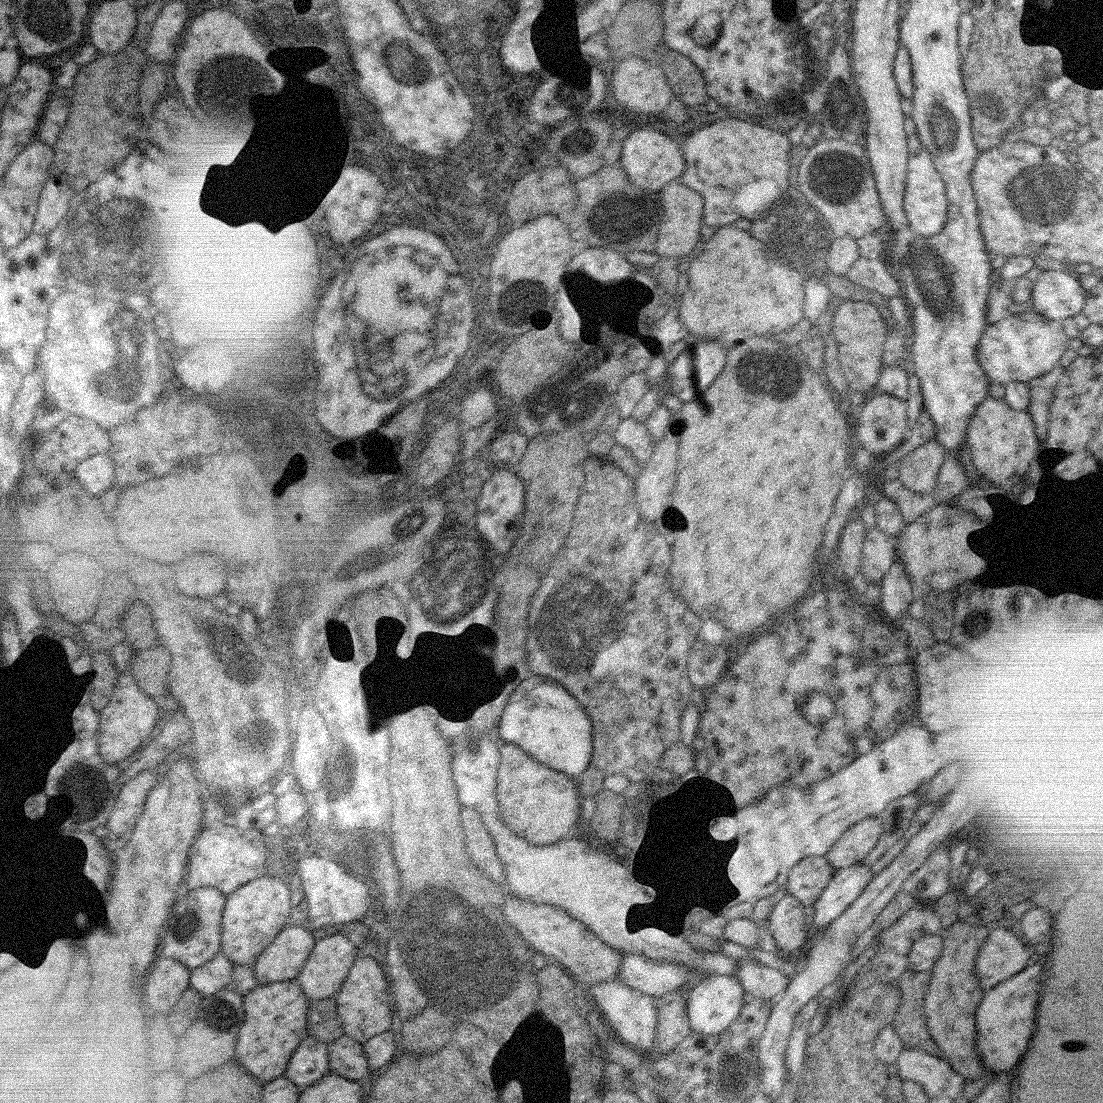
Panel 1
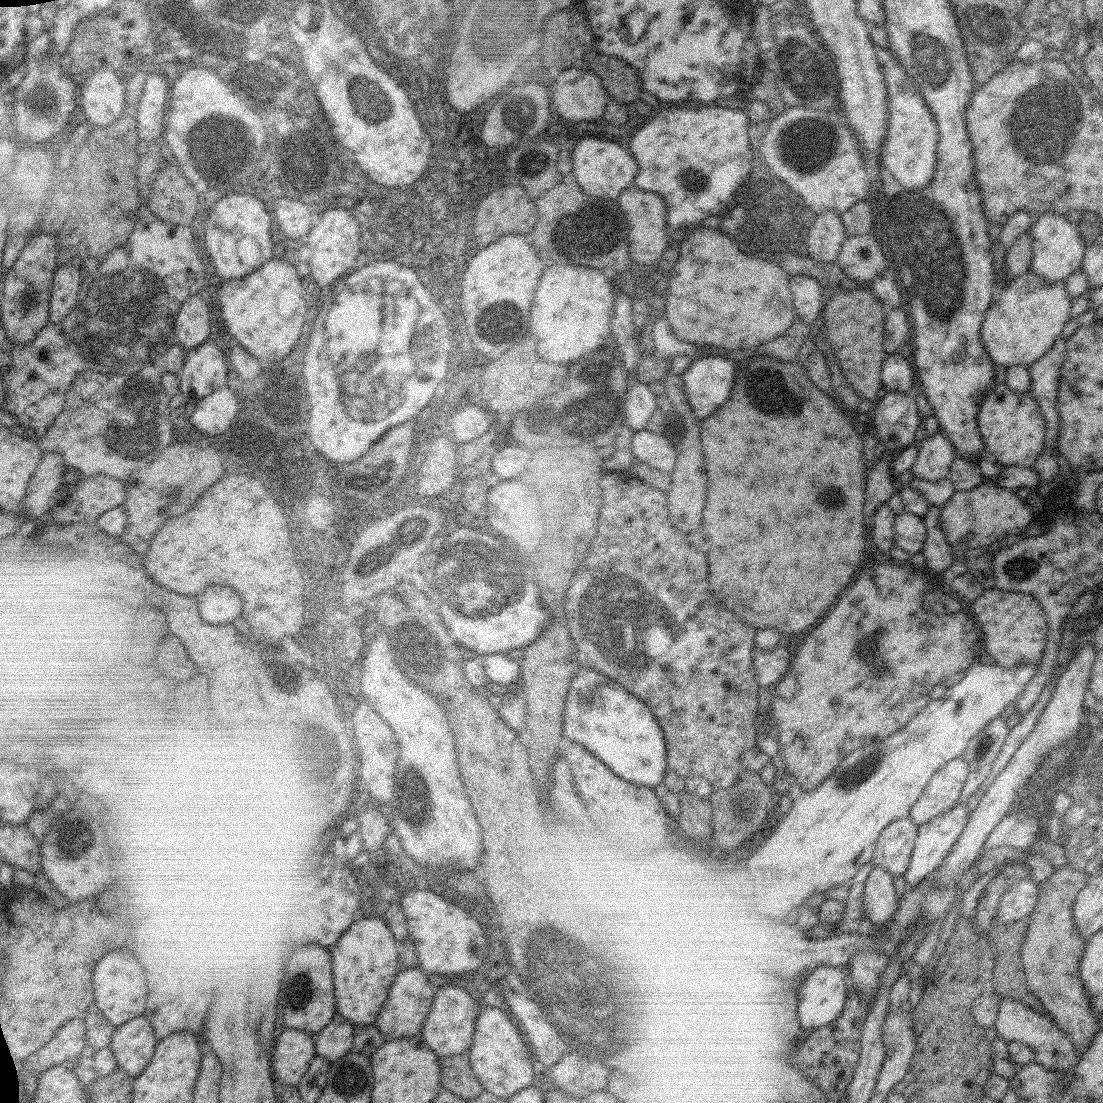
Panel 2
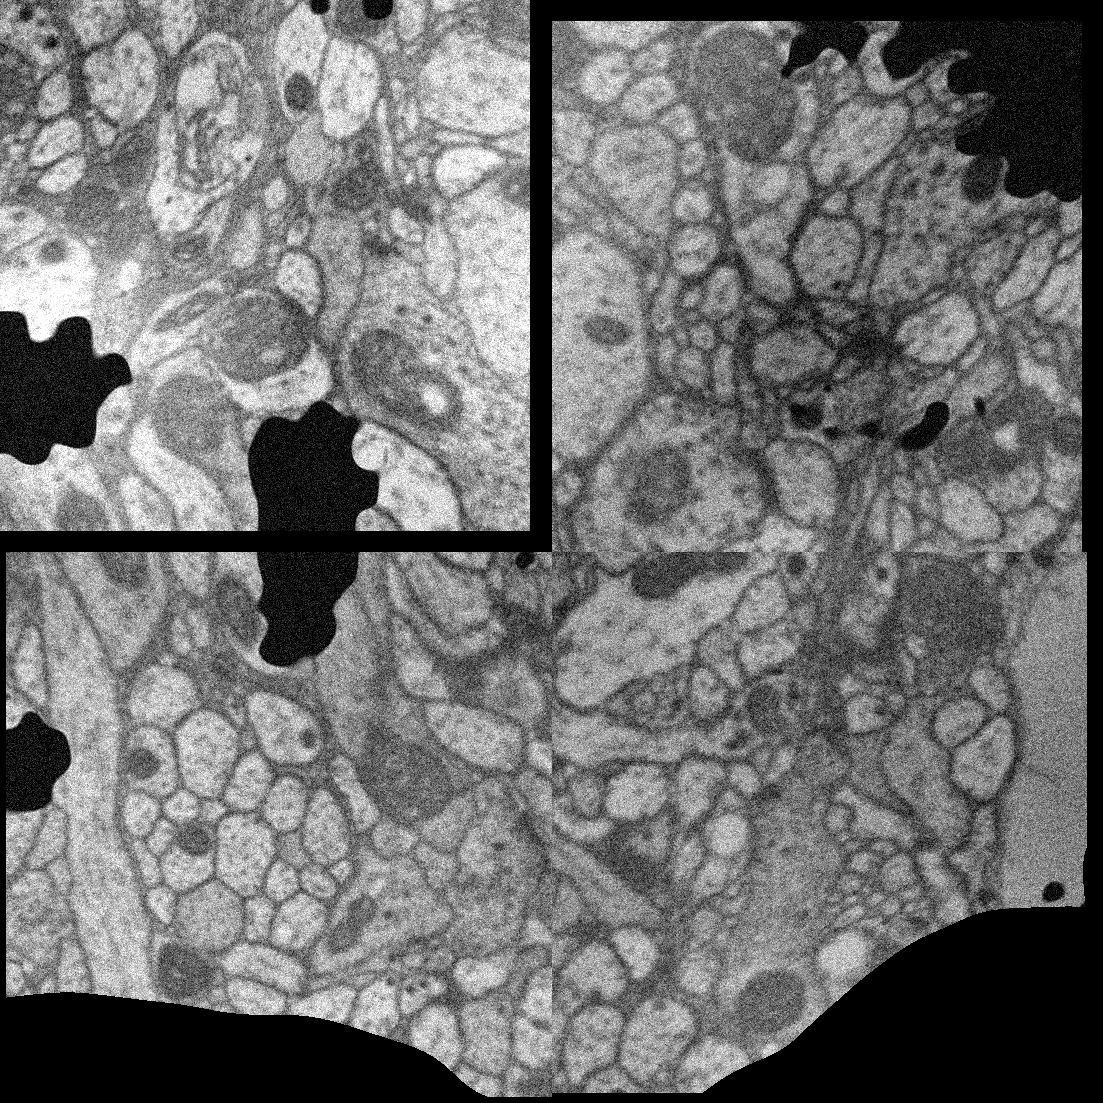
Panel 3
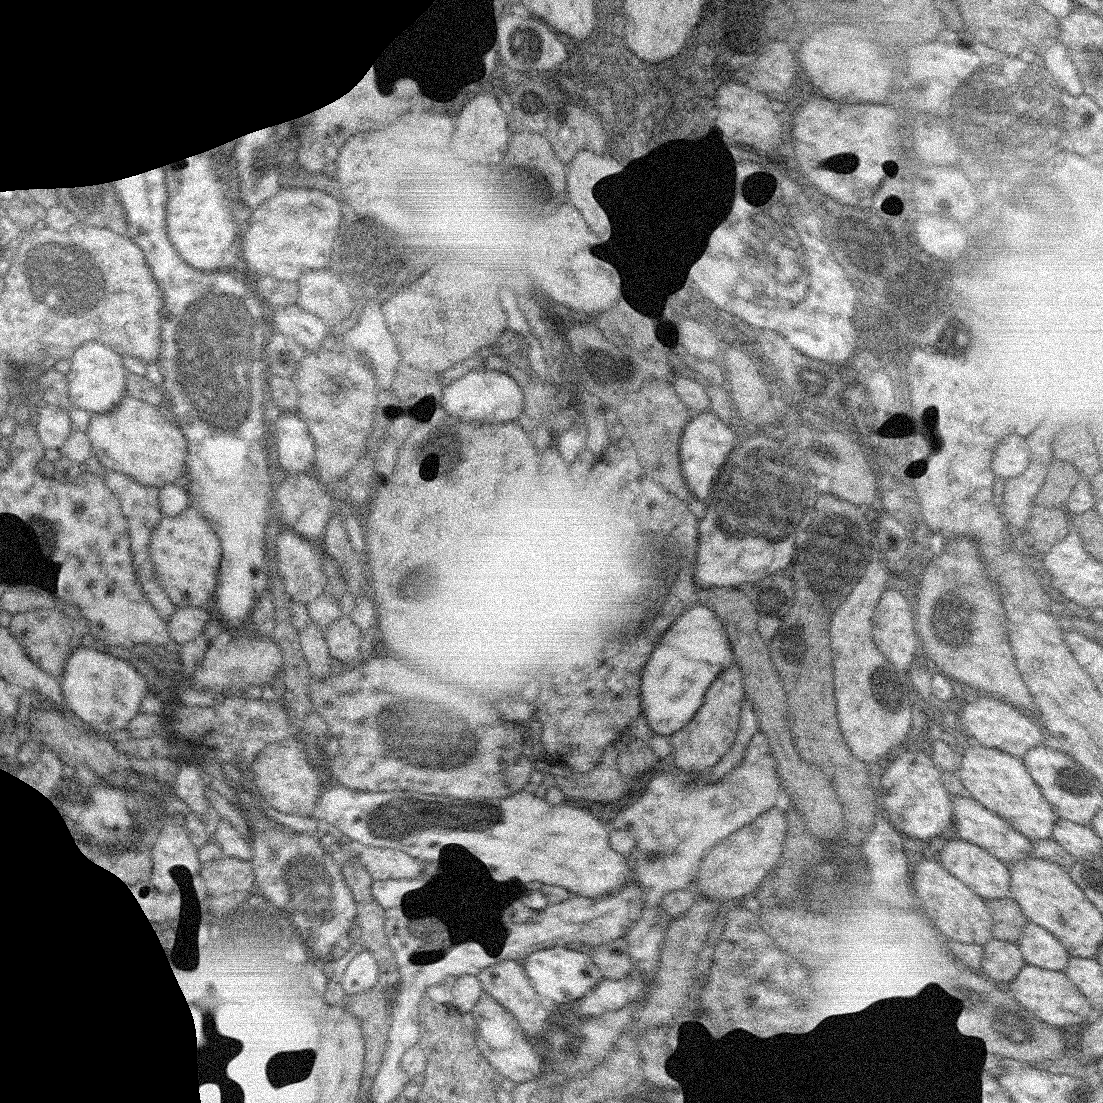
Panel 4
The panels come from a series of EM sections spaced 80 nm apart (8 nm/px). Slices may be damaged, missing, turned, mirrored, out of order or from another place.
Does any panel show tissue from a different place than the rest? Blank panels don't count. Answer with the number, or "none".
none

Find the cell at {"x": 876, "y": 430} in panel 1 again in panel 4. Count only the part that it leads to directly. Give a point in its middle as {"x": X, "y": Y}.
{"x": 303, "y": 505}

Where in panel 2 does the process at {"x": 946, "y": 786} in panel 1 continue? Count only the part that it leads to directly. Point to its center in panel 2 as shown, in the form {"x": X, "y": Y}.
{"x": 1082, "y": 550}

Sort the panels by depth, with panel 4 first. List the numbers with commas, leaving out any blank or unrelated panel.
4, 3, 2, 1

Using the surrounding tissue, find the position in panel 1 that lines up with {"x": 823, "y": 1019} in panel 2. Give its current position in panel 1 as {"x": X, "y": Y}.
{"x": 716, "y": 1030}

